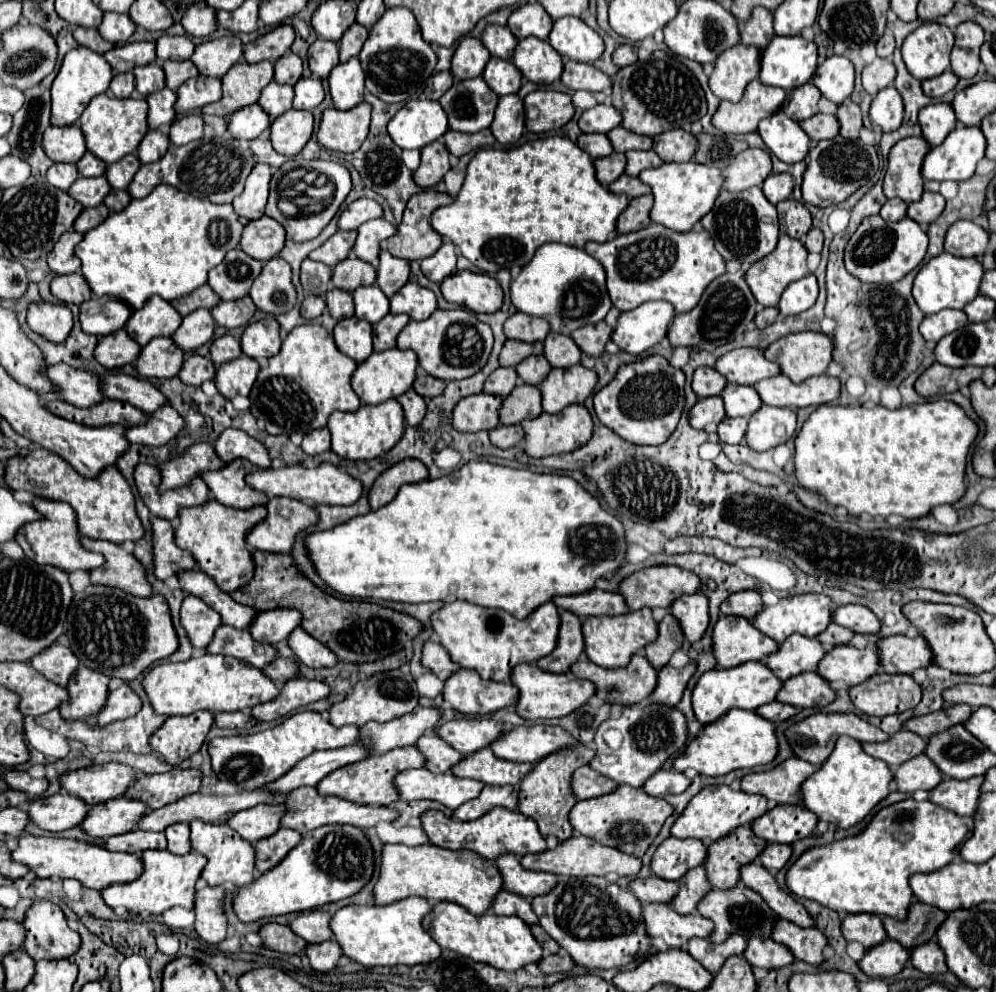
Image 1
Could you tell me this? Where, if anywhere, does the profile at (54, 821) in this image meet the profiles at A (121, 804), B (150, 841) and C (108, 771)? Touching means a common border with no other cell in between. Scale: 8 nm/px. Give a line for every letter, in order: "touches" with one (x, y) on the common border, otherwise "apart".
A: touches (84, 817)
B: apart
C: touches (76, 796)

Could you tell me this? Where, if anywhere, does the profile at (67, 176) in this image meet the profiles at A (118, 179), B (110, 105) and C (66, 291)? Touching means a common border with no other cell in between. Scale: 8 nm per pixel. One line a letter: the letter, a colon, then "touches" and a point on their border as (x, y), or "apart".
A: apart
B: apart
C: apart

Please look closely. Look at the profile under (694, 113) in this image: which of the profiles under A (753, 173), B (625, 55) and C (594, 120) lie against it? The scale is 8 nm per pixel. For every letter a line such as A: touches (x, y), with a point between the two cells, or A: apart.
A: apart
B: touches (629, 64)
C: touches (619, 113)

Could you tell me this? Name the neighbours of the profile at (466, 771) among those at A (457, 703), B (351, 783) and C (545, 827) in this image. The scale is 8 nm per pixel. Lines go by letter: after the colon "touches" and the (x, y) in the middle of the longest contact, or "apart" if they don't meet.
A: apart
B: apart
C: touches (526, 773)

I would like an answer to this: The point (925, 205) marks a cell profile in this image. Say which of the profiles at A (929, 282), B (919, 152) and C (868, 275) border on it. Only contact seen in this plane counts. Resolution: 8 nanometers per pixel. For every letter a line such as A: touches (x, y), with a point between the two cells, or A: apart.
A: apart
B: touches (918, 199)
C: touches (916, 222)

